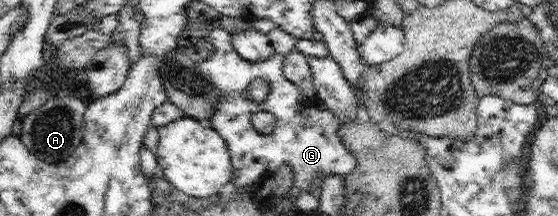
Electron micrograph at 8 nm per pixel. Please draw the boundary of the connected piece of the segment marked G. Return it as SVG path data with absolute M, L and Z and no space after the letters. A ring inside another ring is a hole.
M214 28L211 32L211 41L215 46L214 54L208 60L204 60L204 62L199 64L203 75L221 94L221 99L207 124L213 127L228 146L232 167L234 167L233 179L230 184L238 189L242 189L247 185L256 183L261 178L267 177L269 174L276 174L282 171L282 164L289 164L295 176L293 188L286 196L293 199L300 192L310 193L313 181L319 176L328 178L328 176L346 176L351 174L357 166L357 158L345 148L338 136L341 123L337 120L337 117L330 110L319 111L316 100L302 95L302 92L298 91L298 85L290 82L284 76L284 73L282 73L284 56L282 54L276 52L271 54L266 60L258 62L244 60L233 47L232 35L233 33L228 30ZM255 78L262 78L270 83L271 89L264 102L251 101L246 97L248 84ZM260 111L270 112L275 116L276 124L270 134L262 134L256 131L252 124L252 114Z

